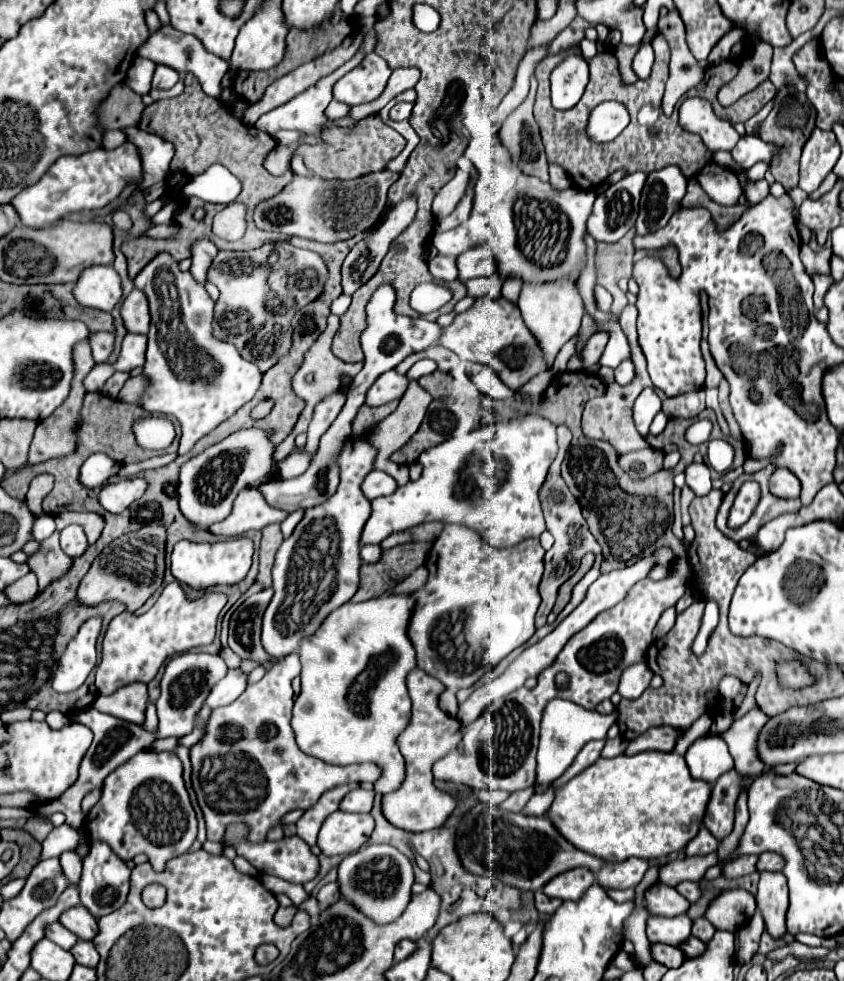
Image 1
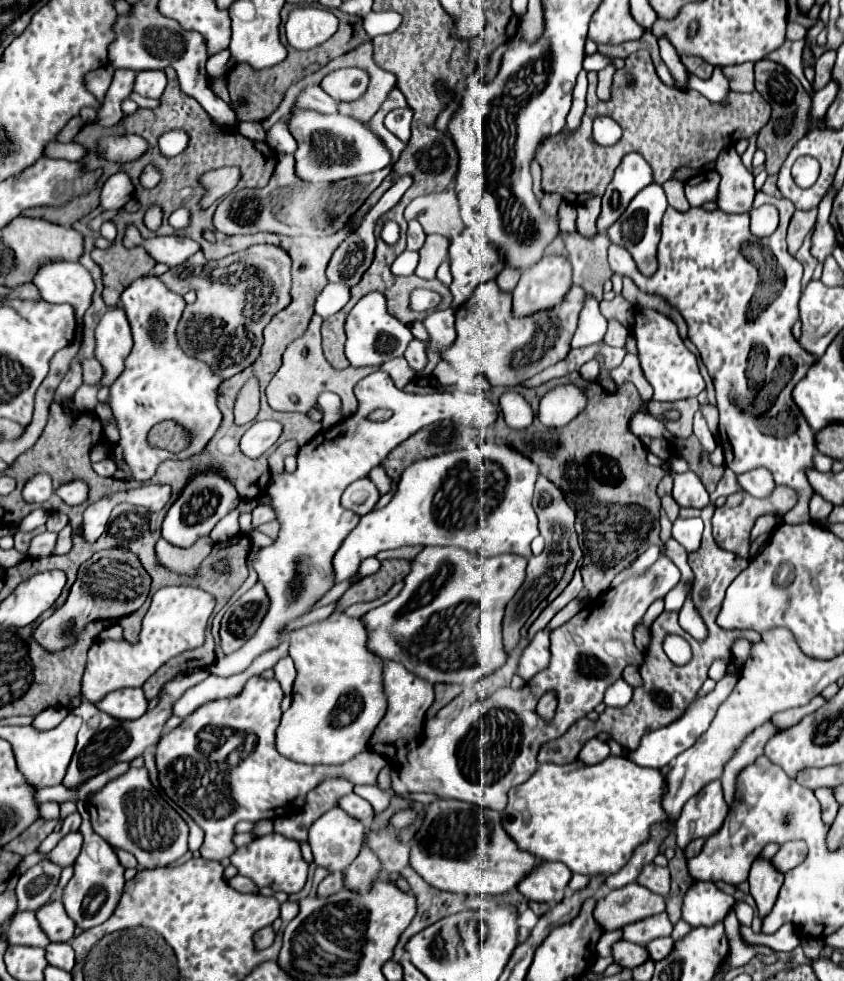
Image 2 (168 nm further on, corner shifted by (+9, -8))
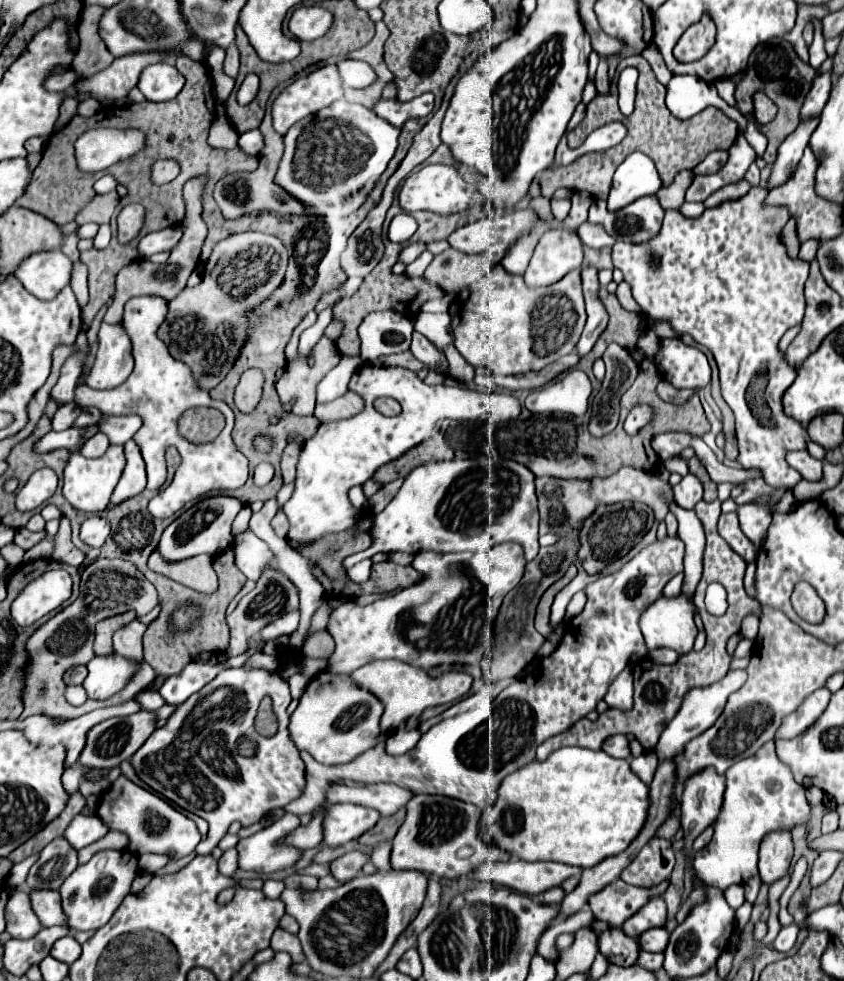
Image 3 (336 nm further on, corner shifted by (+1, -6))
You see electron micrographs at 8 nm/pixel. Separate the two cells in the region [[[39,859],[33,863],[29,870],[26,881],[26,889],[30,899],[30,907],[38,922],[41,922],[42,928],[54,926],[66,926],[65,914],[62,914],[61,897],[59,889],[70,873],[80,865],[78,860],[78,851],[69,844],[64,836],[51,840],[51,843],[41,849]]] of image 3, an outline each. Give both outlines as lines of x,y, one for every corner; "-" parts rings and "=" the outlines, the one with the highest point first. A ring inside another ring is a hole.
64,836
51,840
51,843
41,849
38,858
29,870
27,891
59,890
70,873
80,865
77,849
=
30,890
28,895
30,907
42,928
67,925
65,914
62,914
59,890

